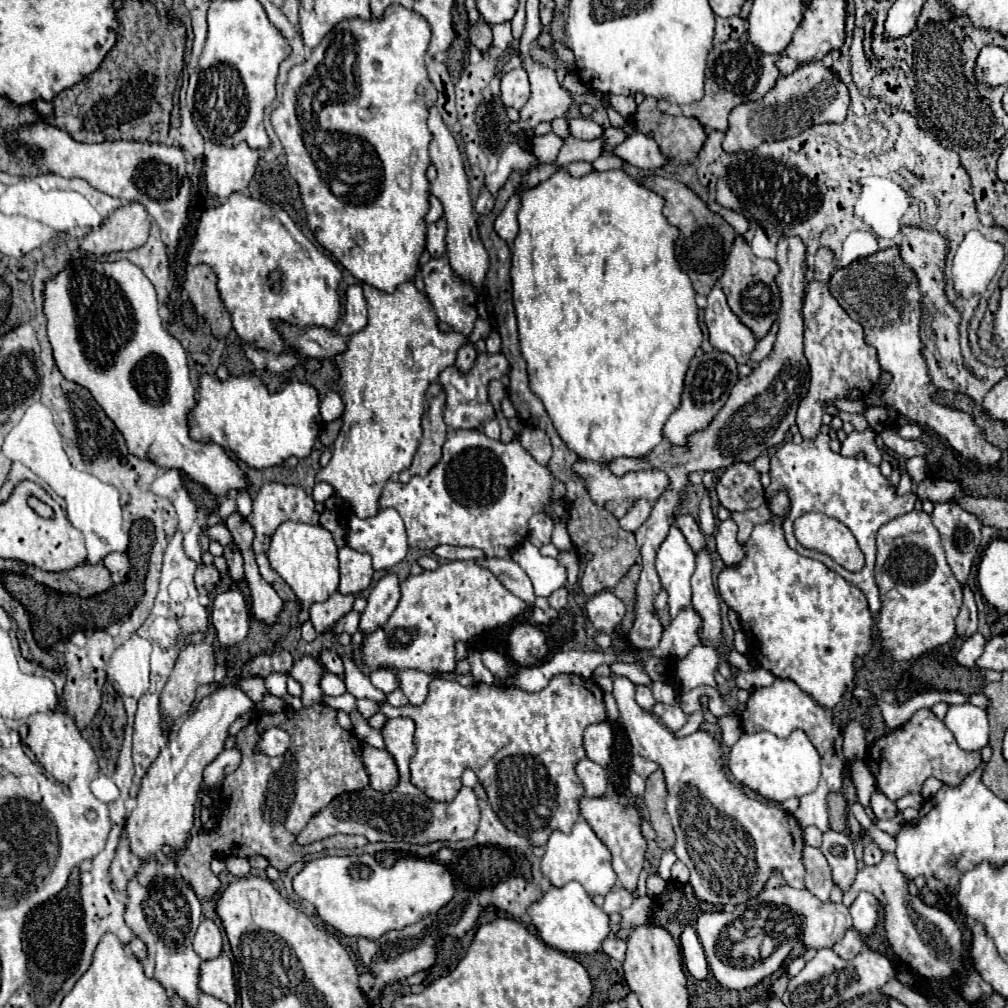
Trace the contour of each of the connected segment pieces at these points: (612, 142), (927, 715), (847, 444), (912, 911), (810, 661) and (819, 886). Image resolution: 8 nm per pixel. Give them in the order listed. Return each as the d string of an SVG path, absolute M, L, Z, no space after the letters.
M624 124L624 126L620 126L620 128L608 128L608 130L604 130L604 142L606 142L606 152L610 152L614 146L618 146L618 144L622 144L628 136L632 136L634 134L634 124Z
M918 710L906 724L878 738L866 752L864 762L876 776L876 788L890 800L898 800L906 794L922 792L922 784L934 776L948 786L960 786L962 780L976 770L982 762L980 752L964 752L948 726L936 718L932 710Z
M864 430L864 432L852 432L848 434L848 438L842 442L842 450L840 454L844 456L856 456L858 452L864 454L866 460L870 460L872 464L880 464L882 456L880 450L874 442L874 432L872 430Z
M886 852L880 864L866 866L856 874L856 880L850 886L850 890L844 892L844 904L850 906L862 890L874 894L884 908L886 938L892 950L900 956L900 960L926 978L934 978L934 980L952 978L966 964L962 930L950 914L926 906L918 896L912 896L908 892L908 882L910 880L904 876L904 872L898 870L896 856L892 852Z
M778 492L778 496L774 496L768 503L769 510L771 512L773 520L762 524L762 526L756 526L752 530L752 536L748 538L748 542L742 546L746 556L738 562L738 564L732 564L732 566L724 566L718 574L718 592L720 592L720 598L728 604L728 608L732 608L738 618L740 618L740 626L744 630L744 634L748 636L748 646L752 650L752 654L756 656L756 660L766 668L770 670L774 676L778 678L788 678L788 680L794 680L804 692L808 692L818 704L822 704L824 708L834 708L840 704L842 696L844 696L844 688L850 688L852 686L852 678L854 678L854 658L856 656L866 656L868 650L872 648L872 626L874 626L874 620L872 620L872 612L868 612L868 600L866 596L860 592L860 588L856 588L854 584L848 584L848 580L844 580L840 574L832 572L830 568L826 568L824 564L820 564L818 560L812 560L812 558L806 558L806 556L800 556L796 550L788 548L786 540L784 540L784 531L782 529L782 520L790 509L790 500L786 492Z
M806 846L804 848L804 866L806 866L806 888L820 900L830 898L832 890L832 868L828 868L828 860L820 848Z

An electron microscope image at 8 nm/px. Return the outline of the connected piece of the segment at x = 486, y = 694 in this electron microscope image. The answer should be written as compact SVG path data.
M560 674L540 692L526 692L516 686L496 686L476 682L472 686L460 686L454 680L434 678L430 682L428 698L422 706L380 706L386 718L408 716L416 724L416 754L410 762L412 784L416 784L428 798L438 802L450 802L456 796L456 784L460 786L460 774L464 768L472 768L482 782L488 800L496 816L506 828L526 836L536 846L544 846L554 830L570 832L578 820L578 798L584 794L580 778L574 772L574 764L584 756L582 734L584 728L606 720L604 692L602 688L580 676Z

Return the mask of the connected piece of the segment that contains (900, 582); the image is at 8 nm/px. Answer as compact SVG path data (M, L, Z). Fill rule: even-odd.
M912 510L880 528L876 556L876 582L880 588L882 610L878 630L882 646L894 660L916 658L956 634L956 616L962 604L962 590L944 558L940 534L930 514Z

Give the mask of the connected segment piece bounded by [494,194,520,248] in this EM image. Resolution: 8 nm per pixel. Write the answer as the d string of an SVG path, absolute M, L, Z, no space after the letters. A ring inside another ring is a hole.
M514 194L514 196L508 200L506 208L500 212L500 216L498 216L496 222L494 222L496 234L498 234L502 240L506 240L506 244L508 244L510 248L512 248L514 238L516 238L516 232L518 232L518 224L516 224L516 212L518 212L518 208L520 208L520 194Z

